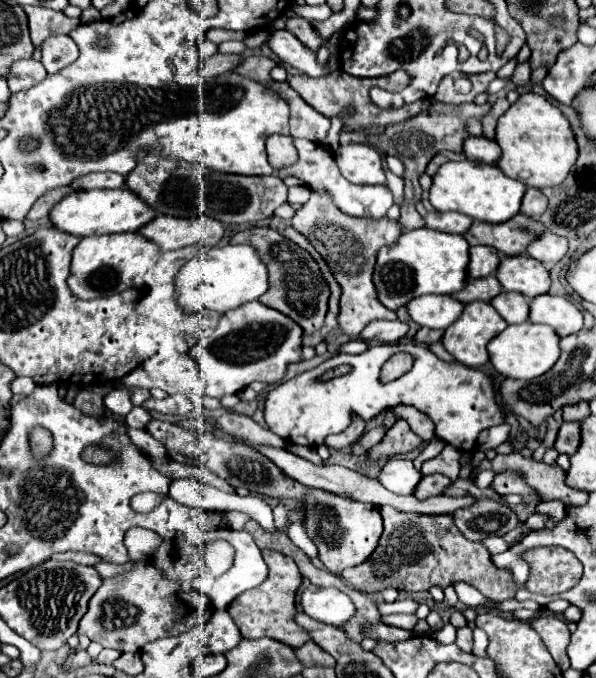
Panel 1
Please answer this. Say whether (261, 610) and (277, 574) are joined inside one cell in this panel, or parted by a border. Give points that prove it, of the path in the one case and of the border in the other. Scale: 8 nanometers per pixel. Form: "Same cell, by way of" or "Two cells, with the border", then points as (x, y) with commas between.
Same cell, by way of (276, 595)

